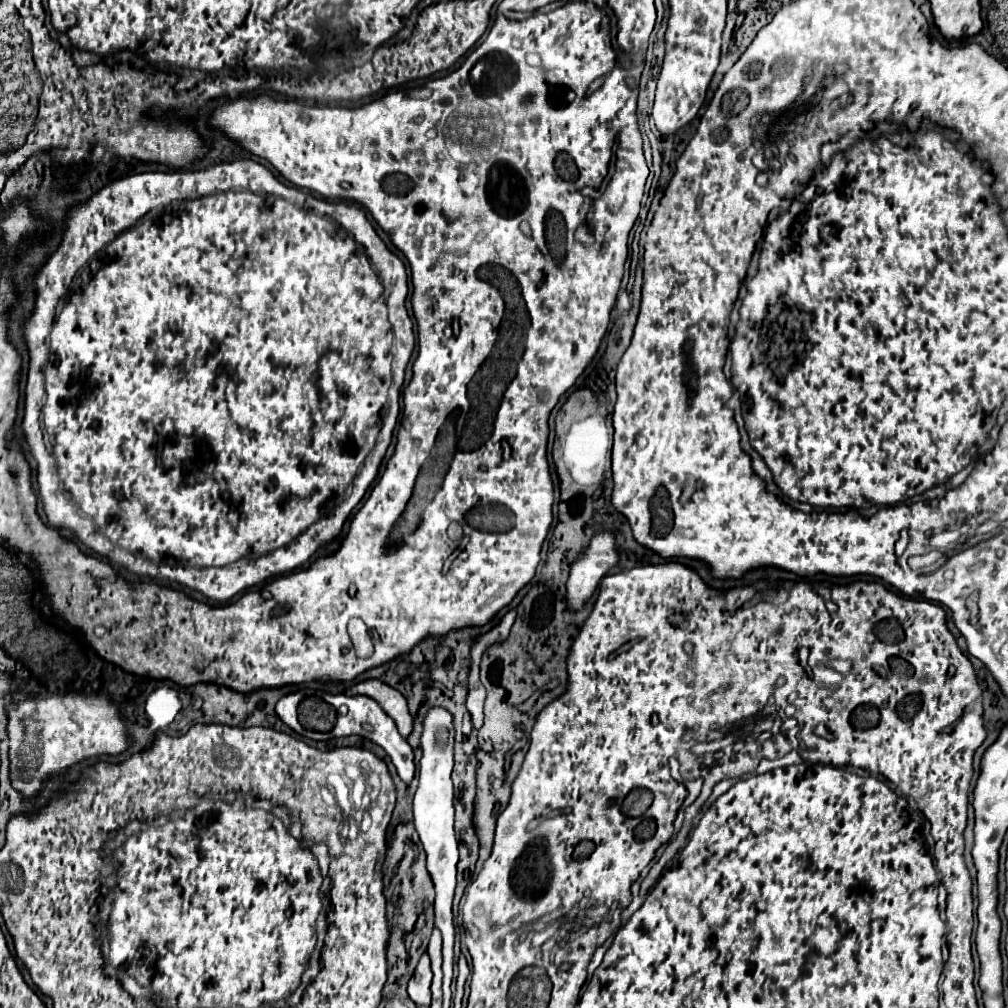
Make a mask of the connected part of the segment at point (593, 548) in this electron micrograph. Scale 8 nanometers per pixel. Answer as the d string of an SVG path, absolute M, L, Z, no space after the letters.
M598 532L588 550L570 566L568 576L568 606L580 610L582 604L594 594L600 580L618 562L618 552L614 546L612 532Z

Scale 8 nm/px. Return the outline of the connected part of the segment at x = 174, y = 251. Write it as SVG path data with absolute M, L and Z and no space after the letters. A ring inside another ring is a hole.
M234 160L234 162L224 162L224 164L216 164L216 166L212 166L212 168L204 168L204 169L201 169L201 170L198 170L198 169L197 169L197 170L192 170L192 169L190 169L190 170L189 170L189 169L187 169L187 168L186 168L186 167L187 167L187 166L188 166L188 165L190 165L190 164L186 164L186 166L182 166L182 168L178 168L178 166L172 166L172 171L170 171L170 170L168 170L168 171L156 171L156 172L144 172L144 174L135 174L135 175L130 175L130 176L128 176L128 178L122 178L122 180L116 180L116 182L112 182L112 184L108 184L108 186L104 186L104 188L102 188L102 190L100 190L100 192L98 192L98 194L94 194L94 196L92 196L92 198L90 198L90 200L88 200L88 202L86 202L86 204L80 204L80 206L76 206L76 208L74 208L74 210L72 210L72 212L70 212L70 216L68 216L68 222L66 222L66 232L64 232L64 240L62 240L62 244L60 244L60 246L58 246L58 250L56 250L56 252L54 252L54 254L52 254L52 258L50 258L50 260L48 260L48 262L46 262L46 264L44 264L44 266L42 266L42 270L40 270L40 274L38 274L38 276L36 276L36 278L34 278L34 282L36 282L36 310L34 310L34 316L32 316L32 318L30 318L30 320L28 320L28 322L26 322L26 324L24 324L24 334L26 334L26 344L28 344L28 350L30 350L30 370L28 370L28 386L26 386L26 408L24 408L24 412L26 412L26 414L24 414L24 420L22 420L22 432L24 432L24 436L26 436L26 440L28 440L28 444L30 444L30 450L32 450L32 456L34 456L34 458L36 458L36 460L38 460L38 484L40 484L40 498L42 498L42 502L44 502L44 512L46 512L46 516L48 516L48 522L50 522L50 524L52 524L52 526L54 526L54 528L70 528L70 530L72 530L72 532L74 532L74 534L76 534L76 536L78 536L78 538L80 538L80 540L82 540L82 544L84 544L84 546L88 546L88 548L90 548L90 550L94 550L94 552L98 552L98 554L102 554L102 556L104 556L104 558L106 558L106 560L110 560L110 562L114 562L114 564L122 564L122 566L124 566L124 568L126 568L126 570L130 570L130 572L134 572L134 574L138 574L138 576L144 576L144 578L152 578L152 580L156 580L156 582L176 582L176 584L182 584L182 586L186 586L186 588L192 588L192 590L198 590L198 592L202 592L202 594L204 594L204 596L208 596L208 598L212 598L212 600L218 600L218 602L228 602L228 600L232 600L232 596L236 596L236 594L242 594L242 592L244 592L244 590L248 590L248 588L252 588L252 586L256 586L256 584L262 584L262 582L264 582L264 580L268 580L268 578L274 578L274 576L278 576L278 574L286 574L286 572L292 572L292 570L294 570L294 568L298 568L298 566L302 566L302 564L304 564L304 562L308 562L308 558L310 558L310 556L312 556L312 554L314 554L314 552L316 552L316 550L318 550L318 548L320 548L320 546L324 546L324 544L328 544L328 542L332 542L332 540L334 540L334 538L336 538L336 536L338 536L338 534L340 534L340 532L342 532L342 526L344 526L344 522L346 522L346 518L348 518L348 514L350 514L350 512L352 512L352 508L354 508L354 506L356 506L356 504L358 504L358 502L360 502L360 500L362 500L362 496L364 496L364 492L366 492L366 490L368 490L368 486L370 486L370 484L372 484L372 482L374 482L374 478L376 478L376 474L378 474L378 468L380 468L380 462L382 462L382 458L384 458L384 456L382 456L382 452L386 452L386 451L387 451L387 449L388 449L388 447L389 447L389 446L390 446L390 443L391 443L391 440L392 440L392 430L394 430L394 426L396 426L396 418L398 418L398 408L400 408L400 404L398 404L398 398L400 398L400 388L402 388L402 382L404 382L404 370L406 370L406 366L408 366L408 360L410 360L410 356L412 356L412 350L414 350L414 347L415 347L415 345L416 345L416 336L415 336L415 333L414 333L414 330L412 330L412 320L410 320L410 316L408 316L408 310L406 310L406 296L408 296L408 276L406 276L406 268L404 268L404 264L402 264L402 260L400 260L400 258L398 258L398 256L396 256L396 254L392 254L392 252L390 252L390 250L388 250L388 248L386 248L386 244L384 244L384 242L382 242L382 238L380 238L380 236L378 236L378 234L376 234L376 230L374 230L374 228L372 228L372 224L370 224L370 222L368 222L368 218L367 218L367 215L366 215L366 212L365 212L365 211L364 211L364 210L363 210L363 209L362 209L362 208L360 208L360 207L359 207L359 206L357 206L357 205L356 205L356 204L352 204L352 203L348 203L348 202L345 202L345 201L342 201L342 202L324 202L324 200L316 200L316 198L313 198L313 197L312 197L312 196L308 196L308 195L307 195L307 194L306 194L306 193L303 193L303 192L301 192L301 191L300 191L300 190L299 190L299 189L298 189L298 188L296 188L296 187L295 187L295 186L291 186L291 185L287 185L287 184L285 184L285 183L283 183L283 182L281 182L281 181L280 181L280 180L278 180L278 179L277 179L277 178L276 178L276 177L275 177L275 175L274 175L274 174L273 174L273 172L272 172L272 171L271 171L271 170L270 170L270 169L268 169L268 168L267 168L267 167L265 167L265 166L264 166L264 165L262 165L262 164L254 164L254 162L250 162L250 160ZM336 222L338 222L338 224L340 224L340 226L342 226L342 228L344 228L344 230L346 230L346 232L348 232L348 234L350 234L350 236L352 236L352 238L354 238L354 240L356 240L356 242L358 242L358 244L360 244L360 246L362 246L362 248L364 248L364 250L366 250L366 254L364 254L364 250L362 250L362 248L358 248L358 244L356 244L356 242L354 242L354 240L352 240L352 238L350 238L350 236L348 236L348 234L346 234L346 232L344 232L344 230L342 230L342 228L340 228L340 226L338 226L338 224L336 224ZM64 294L66 294L66 300L64 300L64 302L62 302L62 310L60 310L60 314L58 314L58 316L56 316L56 308L58 308L58 300L60 300L60 298L62 298L62 296L64 296ZM46 334L50 334L50 340L48 340L48 352L50 352L50 354L48 354L48 362L46 362ZM350 482L352 482L352 494L350 494L350 496L348 496L348 498L346 498L346 500L344 500L344 502L342 502L342 504L338 504L338 506L336 506L336 508L334 508L334 498L338 498L338 496L340 496L340 494L344 494L344 492L346 492L346 490L348 490L348 486L350 486Z

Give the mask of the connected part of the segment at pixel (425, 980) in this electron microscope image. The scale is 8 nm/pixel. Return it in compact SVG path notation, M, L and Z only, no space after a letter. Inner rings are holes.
M424 954L414 970L414 976L408 982L408 996L416 1006L430 1006L430 980L432 980L430 960L428 954Z

